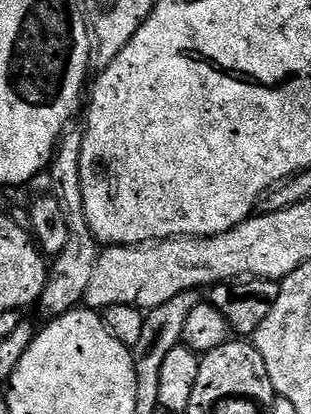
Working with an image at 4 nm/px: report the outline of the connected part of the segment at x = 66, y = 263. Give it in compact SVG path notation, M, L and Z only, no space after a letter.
M66 132L62 134L60 142L48 167L47 175L53 181L55 197L61 206L63 220L67 220L67 248L56 255L49 273L49 280L43 288L43 296L39 309L49 314L50 319L58 318L69 310L76 310L85 301L85 293L91 285L91 276L95 273L95 264L99 260L102 247L91 232L91 224L87 224L87 212L83 204L83 172L81 171L81 157L83 156L83 133Z

